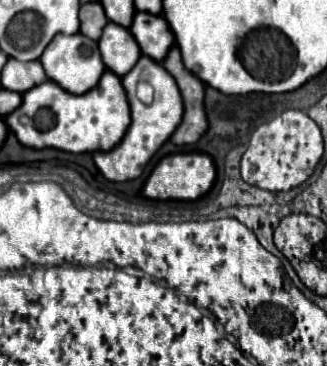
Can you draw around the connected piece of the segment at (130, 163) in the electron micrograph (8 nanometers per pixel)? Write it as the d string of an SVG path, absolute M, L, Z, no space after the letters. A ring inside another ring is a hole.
M141 56L139 62L133 66L133 70L123 76L123 88L125 88L129 104L131 104L131 126L129 126L127 134L123 136L123 140L115 148L111 148L109 152L95 152L93 154L97 168L111 182L139 178L143 174L147 162L151 160L151 156L171 138L171 134L175 132L175 128L183 116L183 100L181 100L181 92L177 88L177 82L173 80L173 76L169 76L169 72L165 72L165 68L161 68L161 64L157 64L155 60L149 60L149 56ZM139 82L149 82L153 86L155 96L153 96L151 104L143 104L135 96L135 86Z

